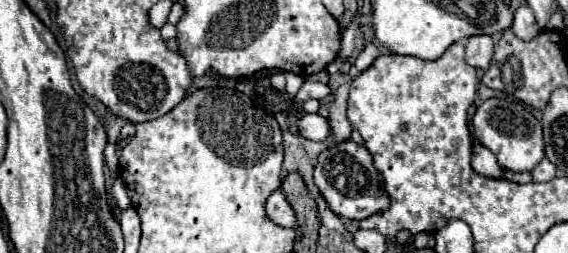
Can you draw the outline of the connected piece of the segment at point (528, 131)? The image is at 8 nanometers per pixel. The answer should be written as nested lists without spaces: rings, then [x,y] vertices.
[[[489,98],[479,104],[473,116],[473,128],[477,140],[489,148],[501,168],[511,172],[531,172],[545,158],[545,142],[541,122],[525,108],[525,104],[507,98]]]

